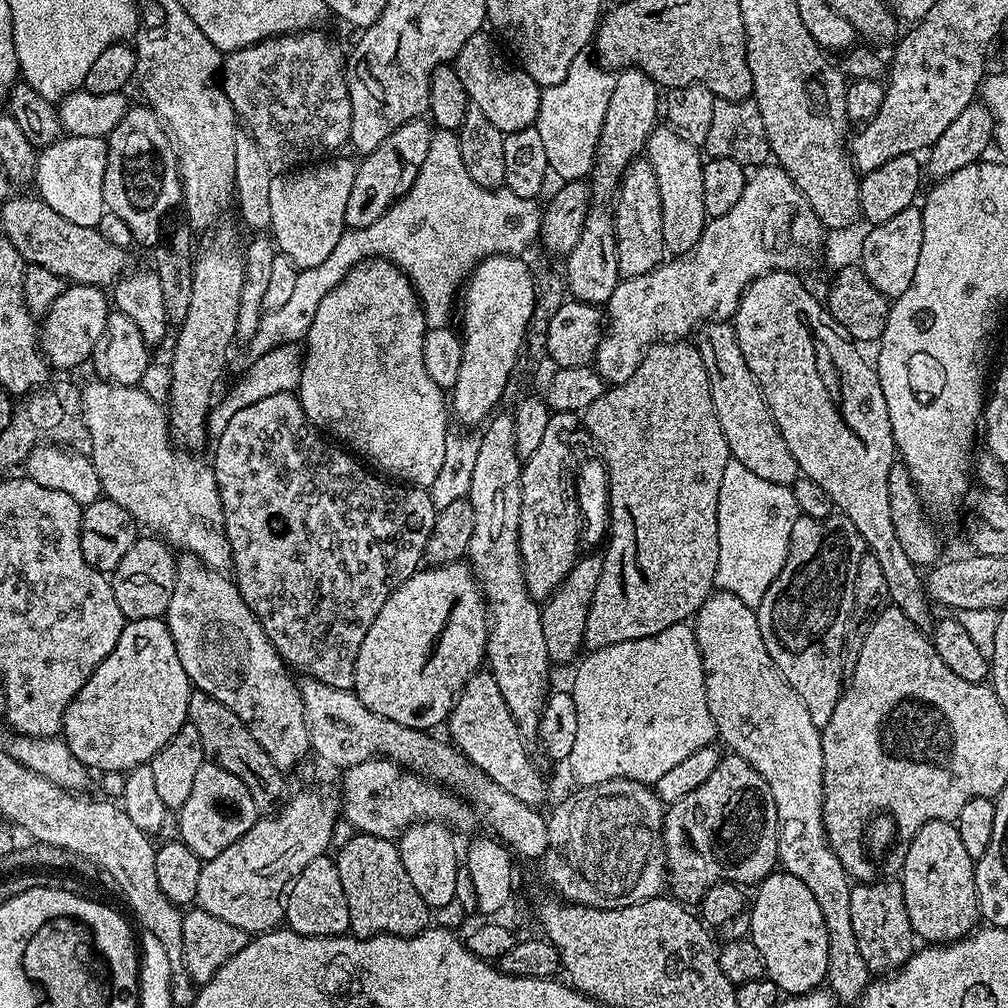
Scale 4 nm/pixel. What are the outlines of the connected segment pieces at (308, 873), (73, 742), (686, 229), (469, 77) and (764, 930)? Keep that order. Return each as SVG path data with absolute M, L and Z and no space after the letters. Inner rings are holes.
M331 855L314 858L312 862L291 884L287 890L287 904L284 920L287 927L303 936L343 936L350 929L350 906L346 906L346 890L342 890L342 878L338 878L338 866Z
M142 618L127 621L110 654L90 674L79 694L66 706L62 739L82 762L85 768L97 773L132 771L139 764L149 763L188 719L188 693L190 681L182 662L178 662L178 650L174 638L170 638L167 623L160 618Z
M657 126L648 139L646 159L654 170L654 178L658 178L658 198L662 198L662 238L665 249L672 254L690 252L698 242L706 223L702 202L704 165L701 153L697 145L684 140L673 128Z
M484 35L471 36L466 46L458 50L454 61L456 73L458 78L462 78L462 86L466 86L470 103L478 106L478 110L482 110L482 114L486 114L486 118L490 118L490 122L494 122L494 126L506 134L533 127L539 113L542 89L536 85L534 78L530 78L530 74L526 74L497 47L491 35Z
M783 870L771 872L765 880L760 881L755 892L756 901L751 901L750 904L752 910L750 938L762 954L764 971L768 979L773 980L777 989L789 997L801 996L803 992L817 991L828 978L828 931L814 894L806 890L806 882L794 878L794 874Z

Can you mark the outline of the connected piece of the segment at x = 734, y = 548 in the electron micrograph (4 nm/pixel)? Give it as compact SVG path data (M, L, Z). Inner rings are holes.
M729 459L726 470L722 470L722 490L718 490L718 570L715 587L734 594L750 608L756 609L762 598L766 598L770 582L778 578L786 562L786 554L790 550L790 530L794 530L794 522L799 515L801 510L794 502L791 487L766 482L766 478L758 478L758 474L746 470L742 462Z

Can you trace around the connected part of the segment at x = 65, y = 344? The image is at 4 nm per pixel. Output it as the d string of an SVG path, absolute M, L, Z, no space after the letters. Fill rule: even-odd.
M69 283L64 292L52 301L47 312L43 313L39 325L40 345L45 359L53 369L76 368L92 355L110 311L110 300L104 288L95 288L89 284Z

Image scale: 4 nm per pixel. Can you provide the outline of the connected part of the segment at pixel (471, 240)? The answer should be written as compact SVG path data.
M436 128L430 138L430 148L426 154L426 162L422 162L422 170L418 170L418 178L414 182L414 186L410 186L407 192L389 208L386 214L382 214L382 218L378 218L378 222L374 222L365 228L357 228L355 230L345 230L342 238L338 238L338 246L334 246L334 250L330 250L322 262L318 262L318 266L310 266L298 271L298 282L294 286L294 291L287 302L282 306L278 306L278 310L264 312L261 318L261 324L258 326L257 334L251 341L246 344L246 350L249 352L249 357L255 358L266 354L266 350L272 350L274 346L282 346L283 344L294 344L303 341L310 330L310 322L314 322L314 310L318 310L318 302L322 302L322 298L326 298L326 294L330 294L330 290L334 290L334 286L338 286L338 282L344 280L344 276L351 268L361 264L363 260L369 258L387 258L401 269L405 276L412 282L412 287L416 289L416 297L420 299L420 309L424 311L424 323L428 328L443 328L449 323L448 319L452 316L452 303L457 303L458 293L461 291L462 285L467 281L471 271L480 261L485 260L487 256L520 256L524 251L531 246L532 243L537 243L540 235L540 217L542 208L536 200L530 198L518 198L518 194L509 192L507 188L490 189L478 186L478 182L474 182L474 178L470 178L470 174L466 174L466 165L462 163L462 150L458 150L458 135L451 128Z

